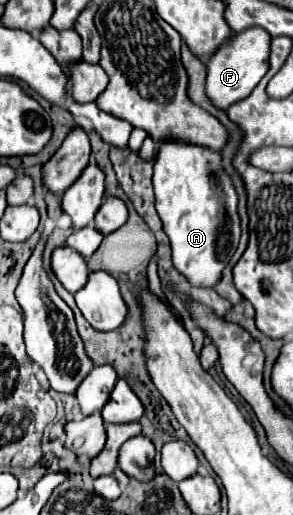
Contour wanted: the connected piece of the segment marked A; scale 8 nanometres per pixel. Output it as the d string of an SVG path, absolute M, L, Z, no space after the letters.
M180 140L158 142L154 158L156 210L172 244L172 262L194 284L212 288L238 248L240 216L232 178L222 170L222 154Z

